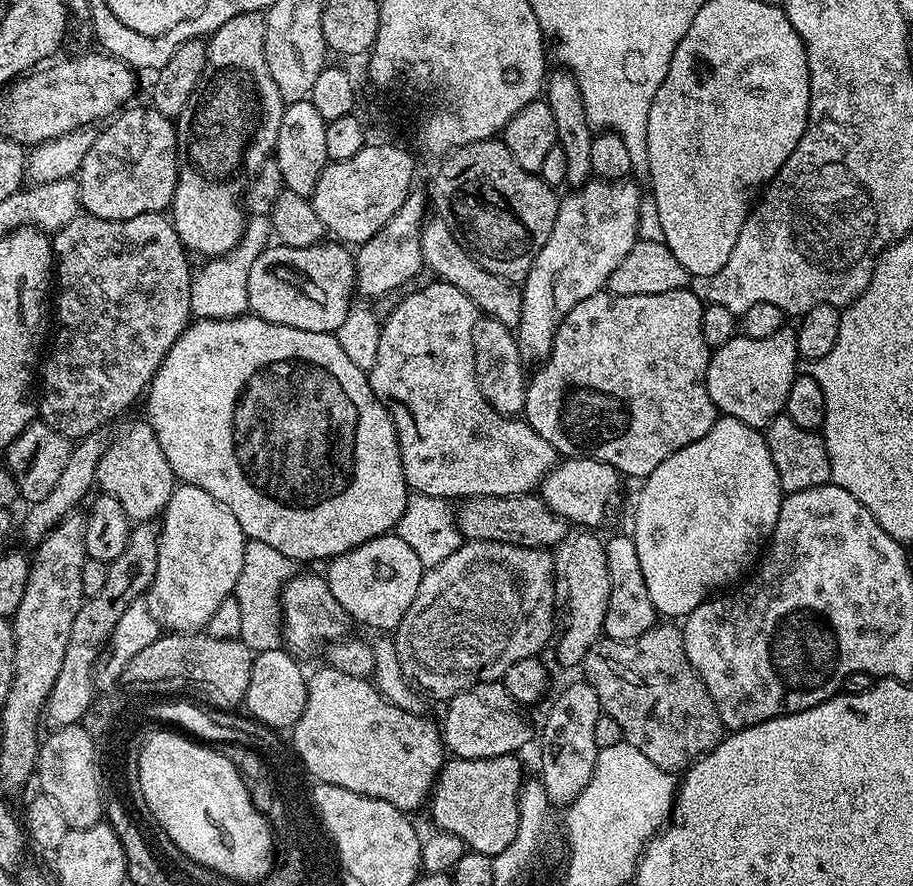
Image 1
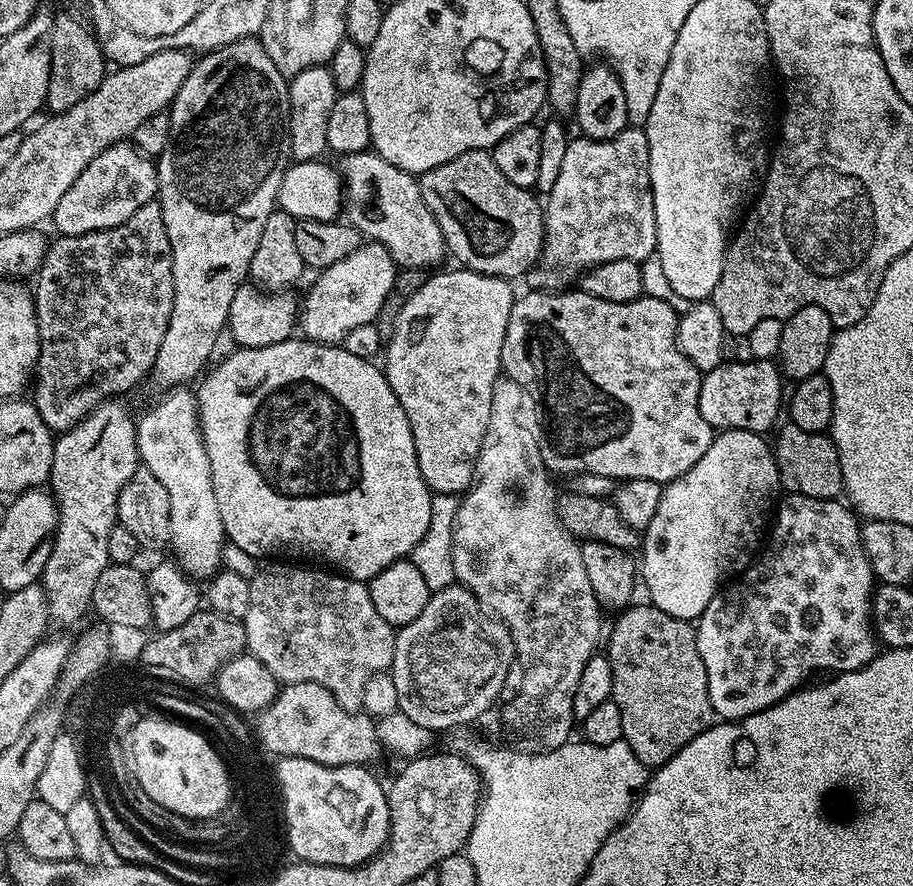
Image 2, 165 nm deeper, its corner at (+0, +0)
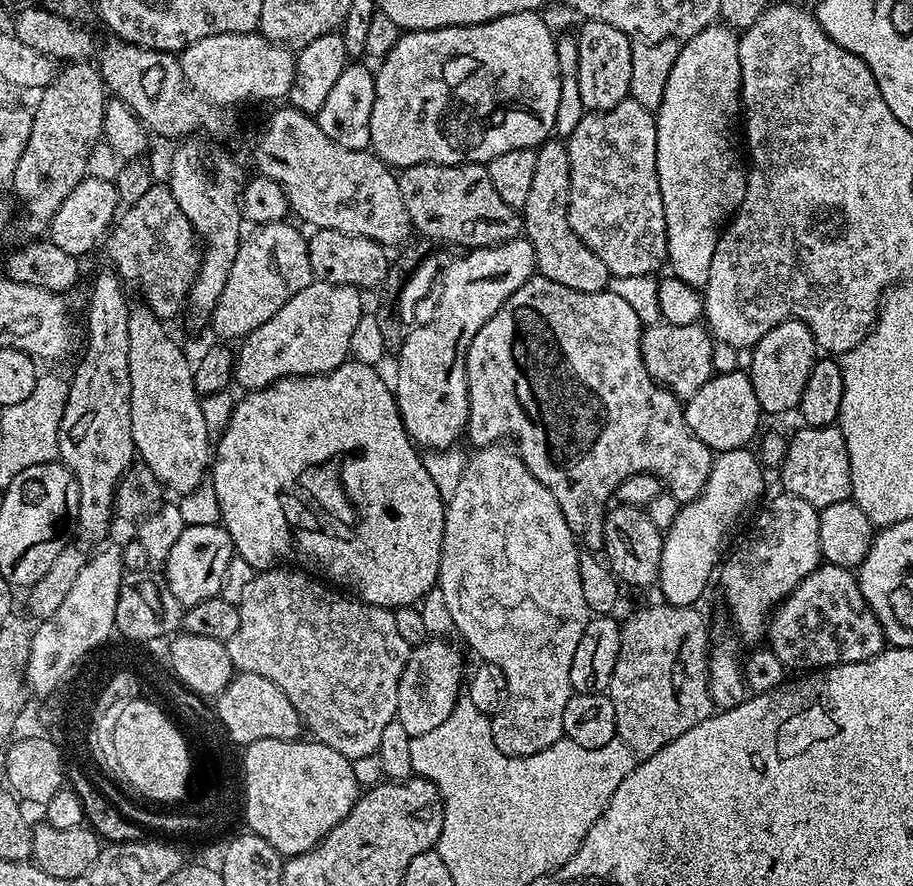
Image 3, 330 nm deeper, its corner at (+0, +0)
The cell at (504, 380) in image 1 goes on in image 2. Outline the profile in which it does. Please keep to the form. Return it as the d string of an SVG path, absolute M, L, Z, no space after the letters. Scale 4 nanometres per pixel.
M501 375L494 382L494 394L490 394L490 418L486 426L486 434L482 442L482 450L476 459L476 478L471 488L463 493L458 506L457 518L453 528L453 562L455 583L468 588L476 596L480 607L487 610L495 619L501 620L510 630L512 641L516 647L516 660L522 666L522 690L518 690L518 698L507 701L504 707L504 728L508 731L511 747L517 752L542 754L550 750L558 750L563 744L573 739L572 723L574 717L574 690L578 690L578 678L582 678L582 669L592 656L597 655L596 641L599 622L602 619L602 609L598 598L594 594L594 586L590 586L590 578L586 575L586 566L582 562L582 550L575 536L570 535L562 526L558 511L558 492L552 489L550 473L544 466L544 459L540 453L542 443L542 429L540 427L540 407L525 388L518 386L509 376Z

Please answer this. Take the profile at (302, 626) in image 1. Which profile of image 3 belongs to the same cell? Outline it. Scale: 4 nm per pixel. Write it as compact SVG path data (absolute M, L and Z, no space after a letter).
M277 566L257 571L254 583L248 588L248 596L244 597L244 601L238 607L240 610L238 634L234 634L234 638L226 642L230 650L232 665L239 671L262 674L262 678L270 678L270 682L274 682L274 686L278 686L278 690L282 690L282 694L286 694L286 698L294 702L294 710L298 710L303 727L307 731L309 728L312 731L309 733L320 743L330 746L330 750L338 750L338 754L342 754L350 761L377 755L382 742L382 730L386 730L386 726L390 726L390 722L396 719L398 682L402 678L402 670L406 670L406 662L410 655L410 645L403 640L398 625L394 623L394 611L379 608L373 604L365 604L364 601L355 599L292 566Z

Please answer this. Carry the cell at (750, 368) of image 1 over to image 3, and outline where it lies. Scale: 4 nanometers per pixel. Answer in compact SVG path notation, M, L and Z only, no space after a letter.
M737 370L712 375L706 386L702 386L698 394L686 401L684 417L692 433L702 438L702 442L706 442L713 453L719 454L735 448L748 448L751 440L757 439L756 431L760 428L762 413L747 371Z

